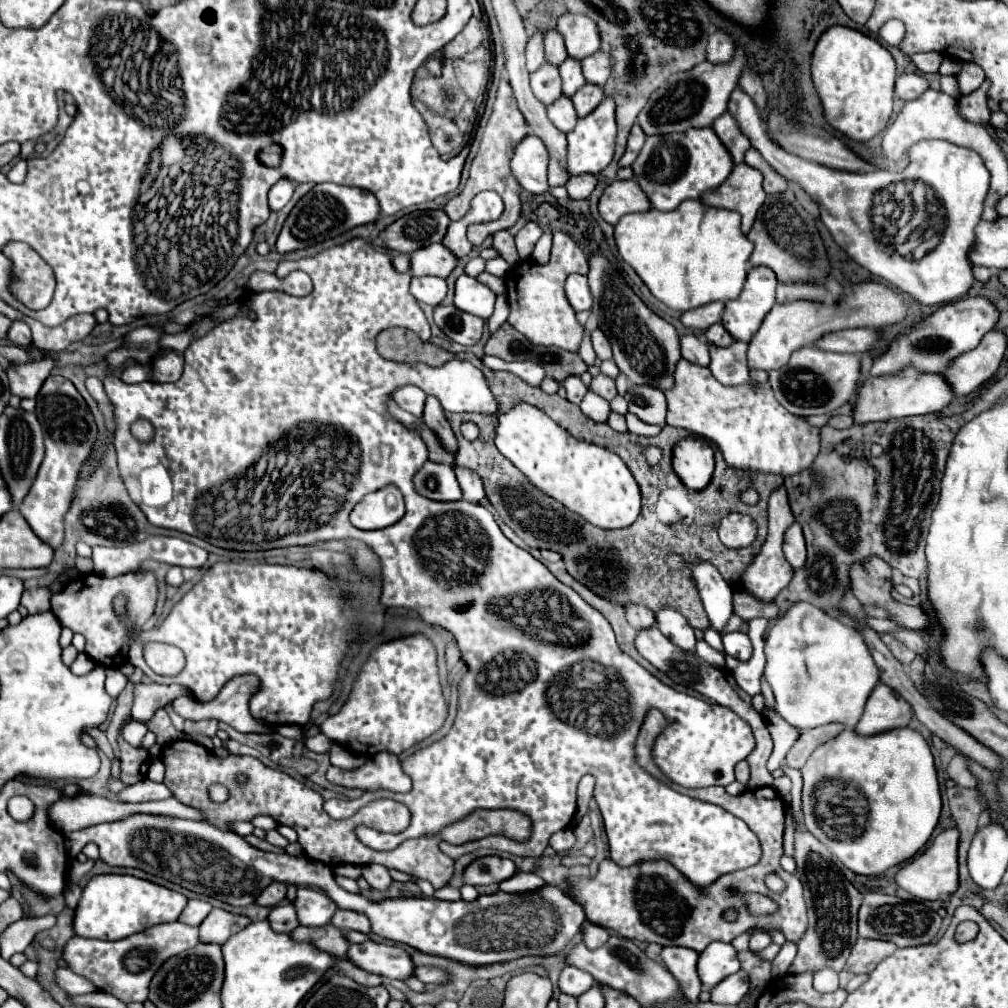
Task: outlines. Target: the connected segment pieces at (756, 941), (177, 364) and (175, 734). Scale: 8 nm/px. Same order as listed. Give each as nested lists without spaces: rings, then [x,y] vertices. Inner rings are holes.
[[[755,933],[749,941],[749,949],[757,953],[757,951],[763,951],[765,945],[769,945],[769,943],[771,943],[771,937],[767,933]]]
[[[167,351],[153,357],[153,381],[159,383],[173,383],[183,373],[183,353]]]
[[[163,707],[157,709],[155,715],[153,715],[153,719],[145,721],[145,725],[149,731],[155,733],[157,744],[161,746],[165,747],[165,745],[170,742],[172,743],[173,741],[184,738],[182,732],[179,732],[172,723],[170,723],[169,715]]]

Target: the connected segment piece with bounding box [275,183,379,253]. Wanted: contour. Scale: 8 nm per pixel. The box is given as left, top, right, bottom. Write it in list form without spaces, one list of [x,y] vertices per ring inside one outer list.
[[[333,183],[315,185],[289,213],[285,225],[277,237],[277,251],[287,253],[295,249],[303,249],[315,245],[325,237],[325,233],[343,233],[357,225],[365,225],[375,221],[379,215],[379,203],[371,191],[359,187],[343,187]]]

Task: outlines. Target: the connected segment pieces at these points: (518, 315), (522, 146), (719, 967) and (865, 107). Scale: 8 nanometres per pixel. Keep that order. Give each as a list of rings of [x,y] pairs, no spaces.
[[[553,233],[553,249],[547,265],[537,265],[531,261],[523,261],[507,273],[507,299],[511,307],[509,323],[519,329],[533,345],[557,345],[569,351],[579,349],[583,327],[575,319],[575,311],[565,297],[565,279],[571,273],[587,273],[587,257],[581,247],[573,243],[573,239],[565,233]]]
[[[535,135],[525,137],[517,145],[513,161],[511,161],[513,175],[517,177],[519,185],[529,193],[545,193],[549,189],[547,165],[549,165],[549,151],[545,143]]]
[[[713,941],[699,955],[697,971],[699,971],[699,977],[701,977],[703,985],[707,985],[707,987],[715,987],[719,981],[733,975],[739,969],[741,967],[739,967],[737,951],[735,951],[735,947],[731,943]]]
[[[843,25],[829,27],[815,45],[811,75],[831,127],[857,141],[867,141],[885,129],[893,109],[895,61],[873,37]]]

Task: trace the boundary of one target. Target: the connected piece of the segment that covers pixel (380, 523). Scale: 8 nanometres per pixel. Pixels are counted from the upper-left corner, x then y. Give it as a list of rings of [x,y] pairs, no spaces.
[[[383,487],[363,497],[351,513],[351,523],[357,529],[383,529],[397,523],[405,515],[403,495],[397,487]]]

